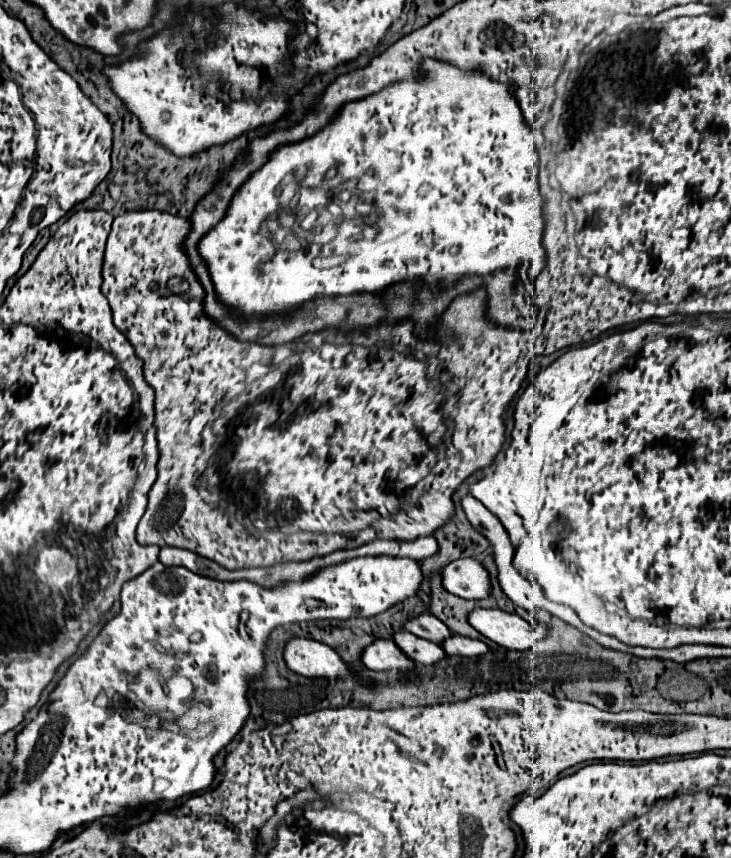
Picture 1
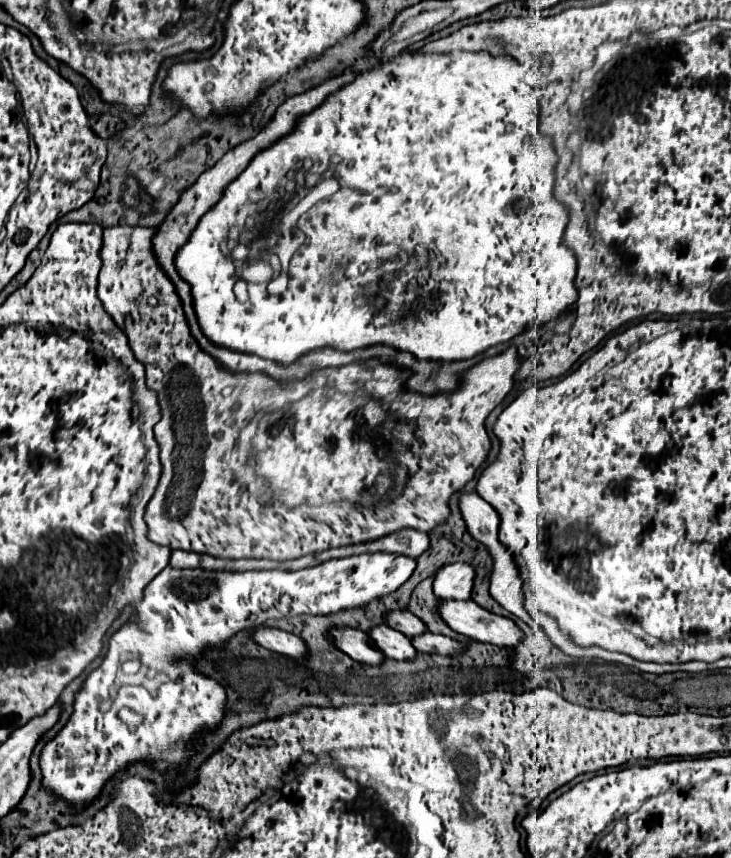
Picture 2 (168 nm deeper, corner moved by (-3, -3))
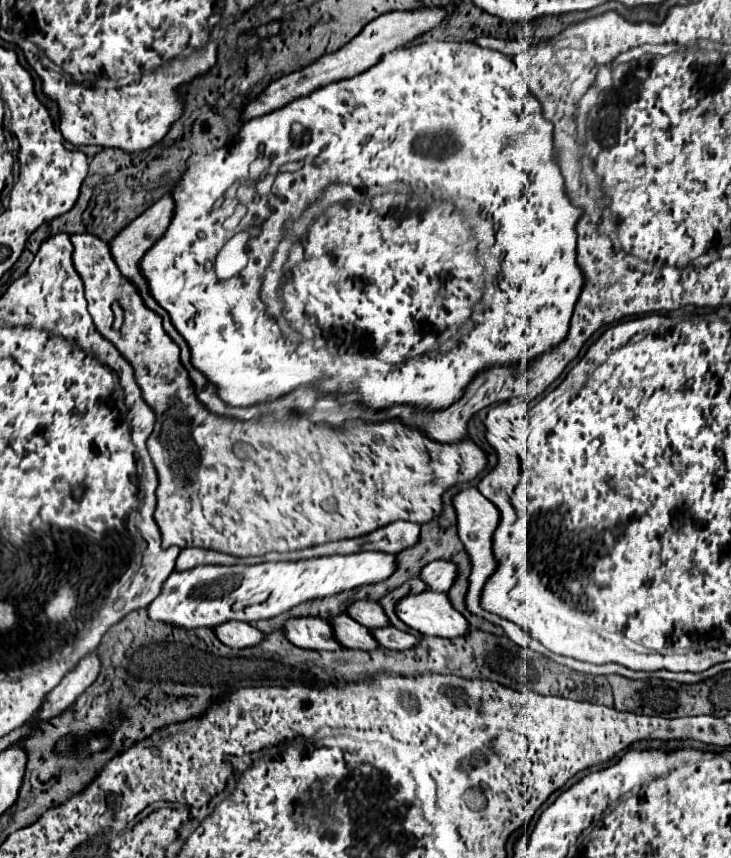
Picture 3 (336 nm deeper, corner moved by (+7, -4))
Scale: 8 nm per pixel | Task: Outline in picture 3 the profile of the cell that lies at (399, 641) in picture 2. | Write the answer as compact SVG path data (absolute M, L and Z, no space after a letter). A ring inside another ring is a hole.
M340 614L340 616L332 618L330 624L334 626L336 640L344 648L366 650L366 652L372 652L372 648L380 648L380 644L376 644L376 638L372 636L372 632L368 628L364 628L362 624L358 624L356 620L352 620L348 614Z

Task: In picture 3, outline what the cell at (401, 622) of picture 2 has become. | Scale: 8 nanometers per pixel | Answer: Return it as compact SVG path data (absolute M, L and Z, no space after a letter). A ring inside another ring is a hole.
M366 600L354 602L352 608L348 608L348 616L370 630L388 626L388 616L384 614L384 610L380 608L378 602L366 602Z

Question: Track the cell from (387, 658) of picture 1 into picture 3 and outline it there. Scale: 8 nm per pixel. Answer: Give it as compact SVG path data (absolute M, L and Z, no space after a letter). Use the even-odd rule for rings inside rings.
M290 618L284 626L284 634L292 644L298 648L308 650L336 650L342 648L340 642L336 642L334 628L328 620L322 618Z

